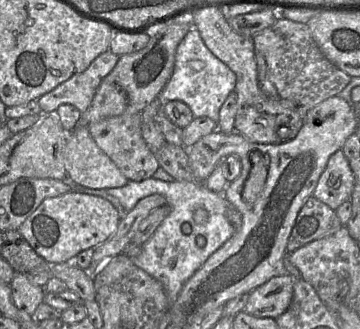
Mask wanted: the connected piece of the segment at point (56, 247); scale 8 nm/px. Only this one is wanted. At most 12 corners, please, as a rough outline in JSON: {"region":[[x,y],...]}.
{"region":[[72,189],[44,199],[18,231],[48,264],[116,232],[108,200]]}

